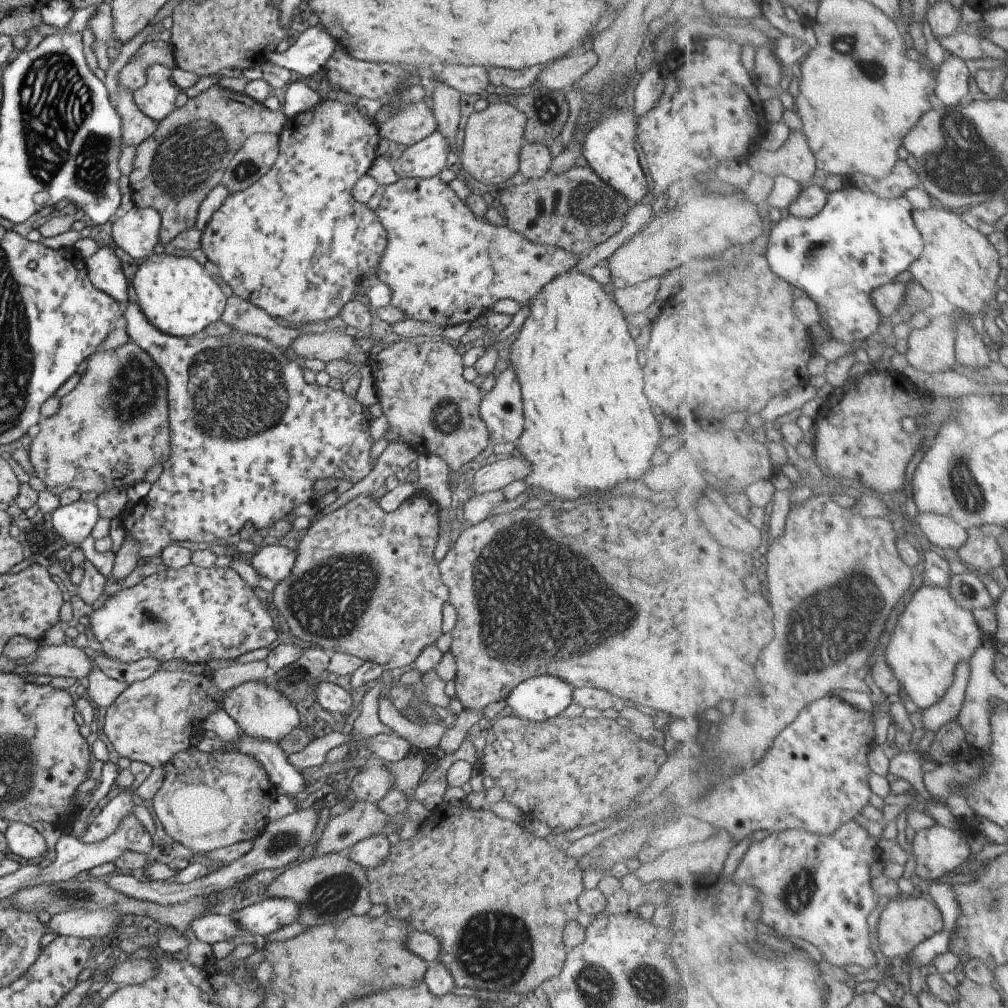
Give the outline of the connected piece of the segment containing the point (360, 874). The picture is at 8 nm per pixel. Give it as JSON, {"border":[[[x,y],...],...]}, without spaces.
{"border":[[[345,853],[303,857],[271,880],[267,889],[263,891],[268,897],[294,900],[300,906],[300,913],[294,922],[306,924],[308,928],[339,922],[351,915],[362,915],[372,905],[368,897],[366,869],[353,862]]]}

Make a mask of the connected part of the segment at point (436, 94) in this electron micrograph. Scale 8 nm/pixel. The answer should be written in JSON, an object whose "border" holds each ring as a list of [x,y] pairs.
{"border":[[[434,80],[429,94],[432,100],[432,112],[436,118],[436,131],[447,140],[450,150],[454,148],[455,133],[459,122],[459,94],[450,86]]]}

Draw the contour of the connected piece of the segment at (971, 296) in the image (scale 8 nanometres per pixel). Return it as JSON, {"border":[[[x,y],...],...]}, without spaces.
{"border":[[[933,207],[924,211],[915,210],[914,221],[922,232],[924,251],[918,261],[909,268],[929,294],[942,294],[955,309],[976,318],[987,314],[993,298],[1001,294],[999,290],[999,252],[978,229],[971,228],[950,208]]]}

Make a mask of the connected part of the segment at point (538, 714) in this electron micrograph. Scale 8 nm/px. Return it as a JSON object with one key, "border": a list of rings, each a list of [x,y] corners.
{"border":[[[538,675],[514,686],[504,701],[519,718],[541,722],[559,715],[569,706],[573,689],[560,678]]]}

